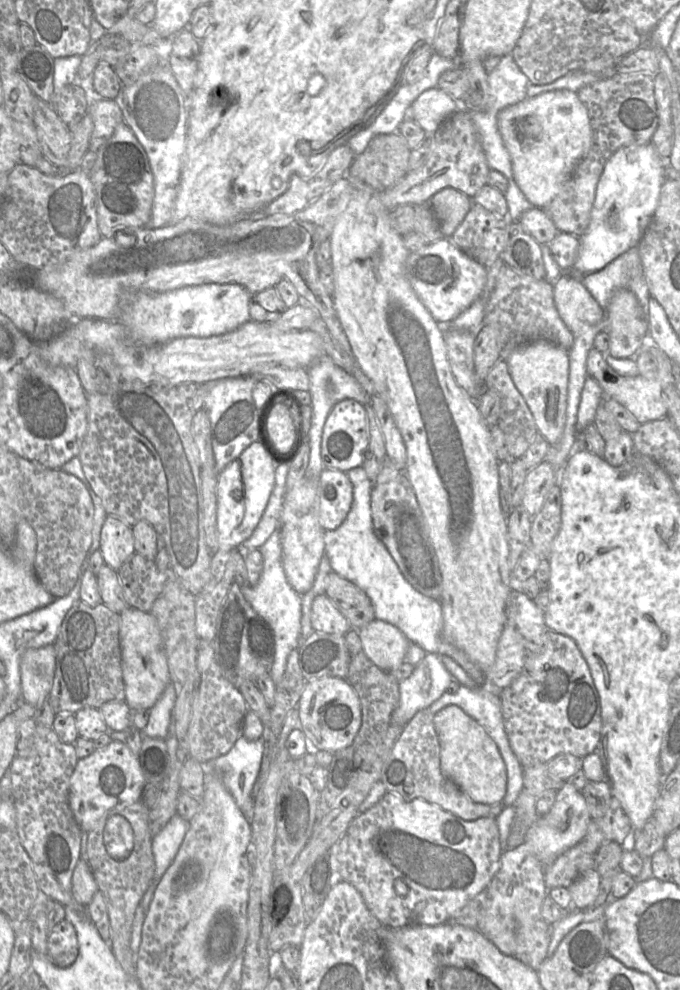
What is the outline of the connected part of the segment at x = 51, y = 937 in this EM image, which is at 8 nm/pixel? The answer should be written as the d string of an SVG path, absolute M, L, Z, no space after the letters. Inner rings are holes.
M66 918L49 932L47 938L47 956L56 966L66 968L72 965L79 954L77 933Z

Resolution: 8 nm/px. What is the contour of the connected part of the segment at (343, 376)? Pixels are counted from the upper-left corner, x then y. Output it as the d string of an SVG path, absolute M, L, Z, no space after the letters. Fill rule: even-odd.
M326 354L322 355L307 367L309 377L309 392L311 395L311 425L308 433L308 443L310 446L309 463L306 469L305 478L315 480L318 485L318 478L324 469L321 459L321 440L325 421L334 404L344 399L354 399L363 405L370 403L370 396L359 384L355 377L336 365Z

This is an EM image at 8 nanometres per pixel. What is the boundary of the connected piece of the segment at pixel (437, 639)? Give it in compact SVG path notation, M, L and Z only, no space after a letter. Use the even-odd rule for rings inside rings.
M358 466L346 472L353 485L353 502L344 522L336 529L324 532L325 555L328 557L332 571L351 581L370 598L375 619L386 621L396 626L411 642L404 662L417 665L427 653L446 654L452 657L464 671L479 685L488 686L484 672L458 647L447 642L443 636L443 613L440 601L427 597L415 590L403 577L397 564L385 545L373 531L371 512L371 492L373 482L368 478L364 468Z

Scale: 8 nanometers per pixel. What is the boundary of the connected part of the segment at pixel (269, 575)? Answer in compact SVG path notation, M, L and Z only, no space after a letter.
M279 529L274 531L258 549L263 556L263 570L257 585L240 587L244 598L254 611L271 627L274 634L274 660L270 676L275 684L281 682L286 673L287 657L293 649L299 648L301 629L301 595L288 583L282 564L282 545Z

